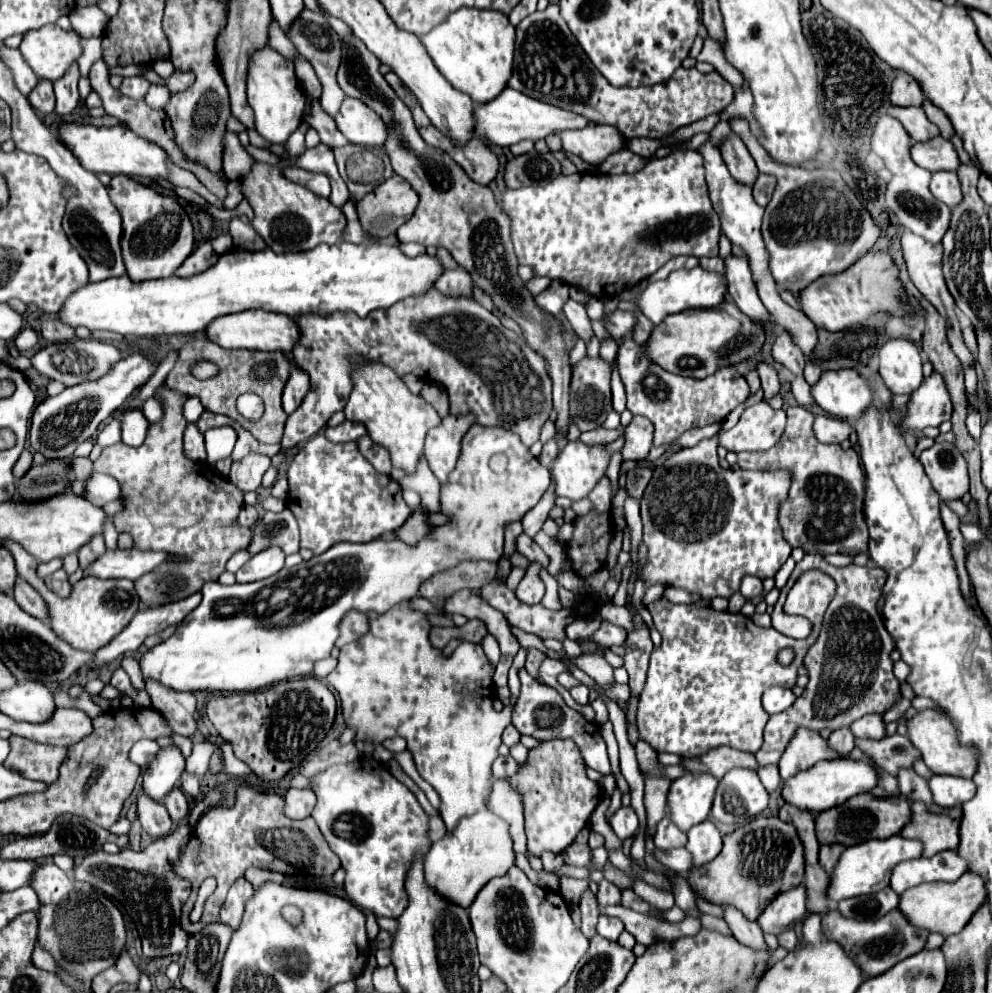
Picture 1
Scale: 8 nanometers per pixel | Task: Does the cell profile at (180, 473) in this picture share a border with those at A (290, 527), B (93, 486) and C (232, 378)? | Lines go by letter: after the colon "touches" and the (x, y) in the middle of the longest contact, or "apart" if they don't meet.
A: touches (250, 537)
B: touches (113, 478)
C: touches (174, 390)

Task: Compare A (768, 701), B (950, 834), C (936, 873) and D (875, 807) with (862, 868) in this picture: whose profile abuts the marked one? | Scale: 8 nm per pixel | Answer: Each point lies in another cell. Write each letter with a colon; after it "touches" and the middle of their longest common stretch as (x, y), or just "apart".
A: apart
B: touches (916, 839)
C: touches (898, 864)
D: touches (873, 838)

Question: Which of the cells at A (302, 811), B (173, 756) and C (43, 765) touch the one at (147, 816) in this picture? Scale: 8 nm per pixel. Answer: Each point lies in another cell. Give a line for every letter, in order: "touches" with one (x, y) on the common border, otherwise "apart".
A: apart
B: touches (151, 799)
C: apart

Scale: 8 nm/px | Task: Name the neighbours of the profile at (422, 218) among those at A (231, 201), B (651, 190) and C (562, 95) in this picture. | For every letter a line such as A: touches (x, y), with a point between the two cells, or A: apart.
A: apart
B: touches (509, 230)
C: apart

